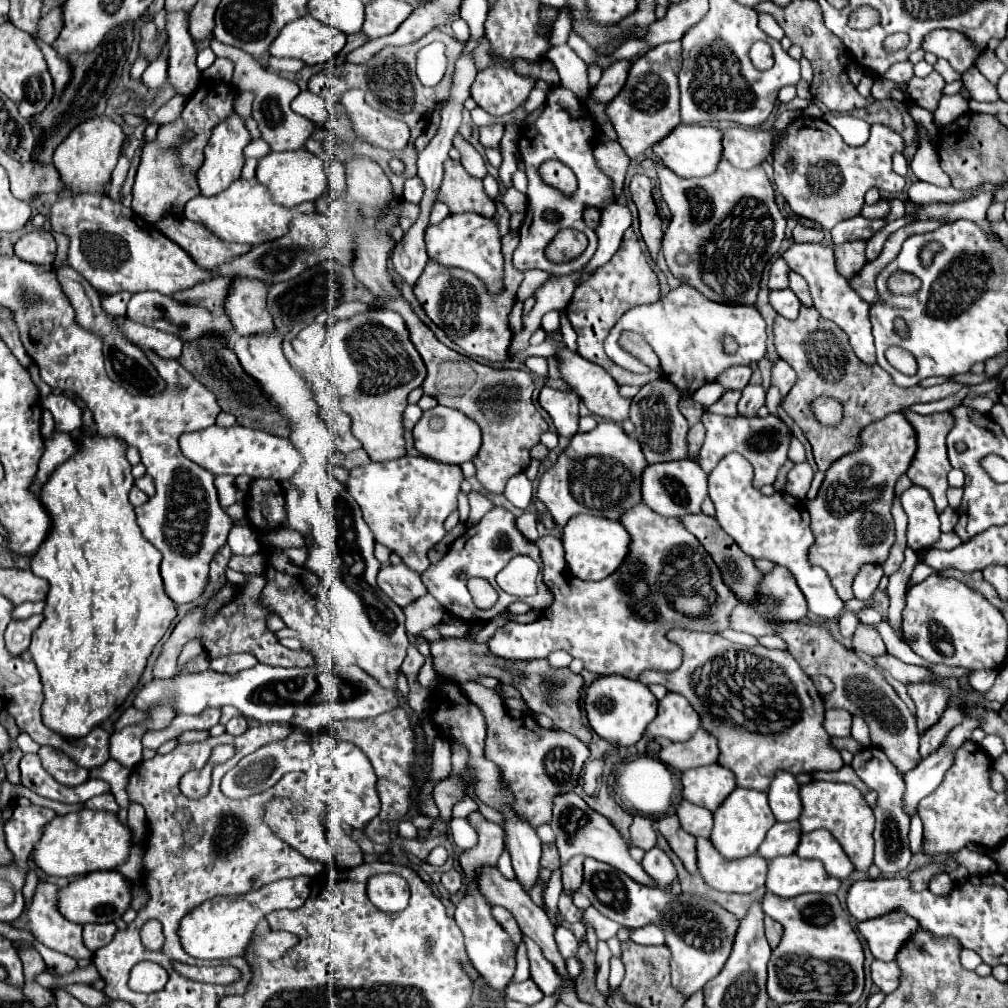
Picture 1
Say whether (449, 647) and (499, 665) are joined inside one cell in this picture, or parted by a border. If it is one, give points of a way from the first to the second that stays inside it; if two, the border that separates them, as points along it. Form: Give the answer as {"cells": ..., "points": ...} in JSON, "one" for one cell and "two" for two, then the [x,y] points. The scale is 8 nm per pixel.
{"cells":"one","points":[[473,657]]}

